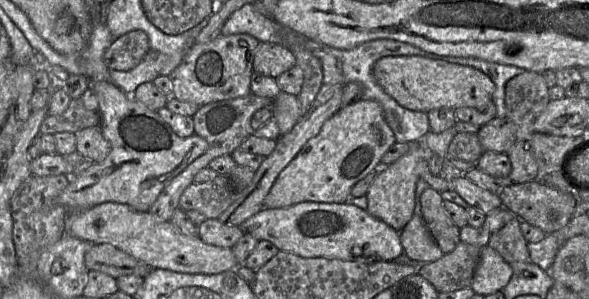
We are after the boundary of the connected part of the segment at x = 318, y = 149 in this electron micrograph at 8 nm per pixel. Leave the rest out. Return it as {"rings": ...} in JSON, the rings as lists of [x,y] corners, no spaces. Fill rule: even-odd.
{"rings":[[[361,98],[341,107],[323,124],[320,132],[311,138],[281,171],[264,200],[264,208],[286,208],[301,202],[347,202],[352,187],[369,173],[377,171],[382,156],[395,142],[395,135],[386,123],[383,109],[378,102]]]}

